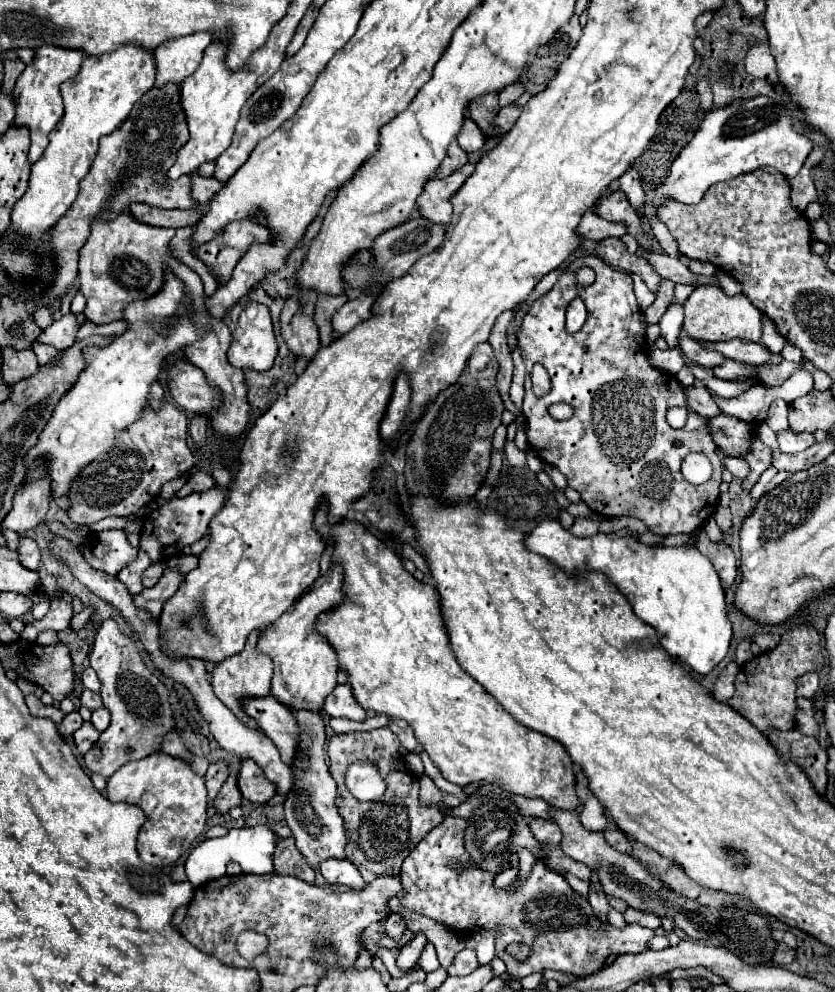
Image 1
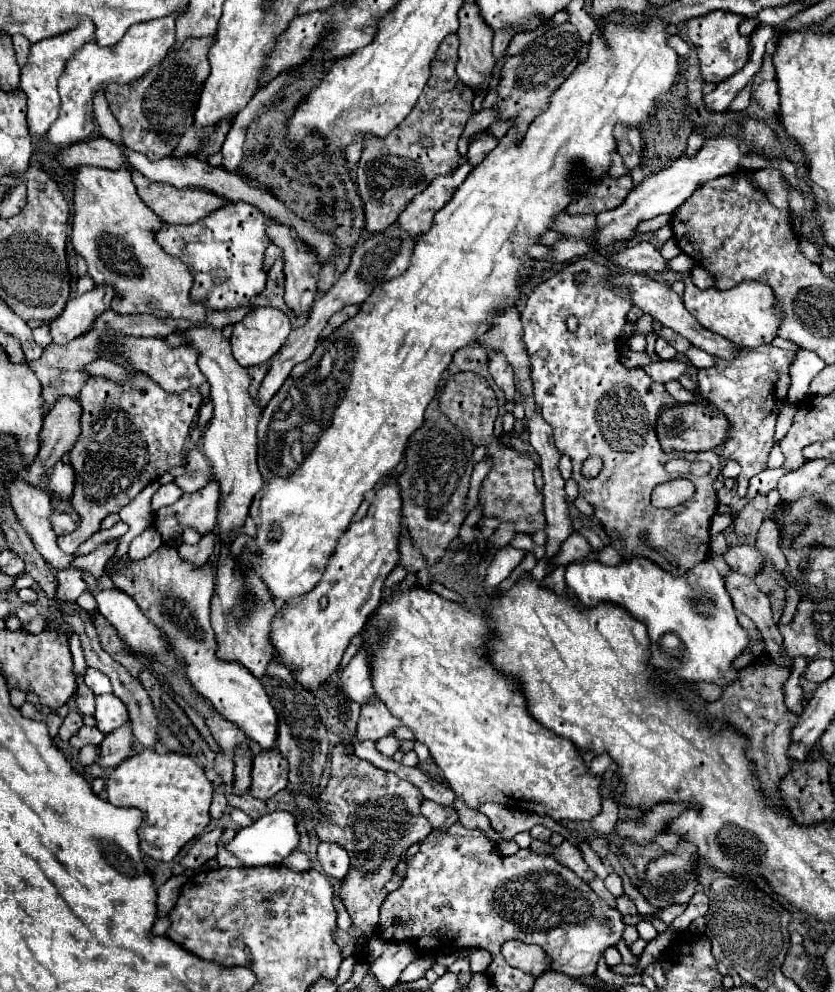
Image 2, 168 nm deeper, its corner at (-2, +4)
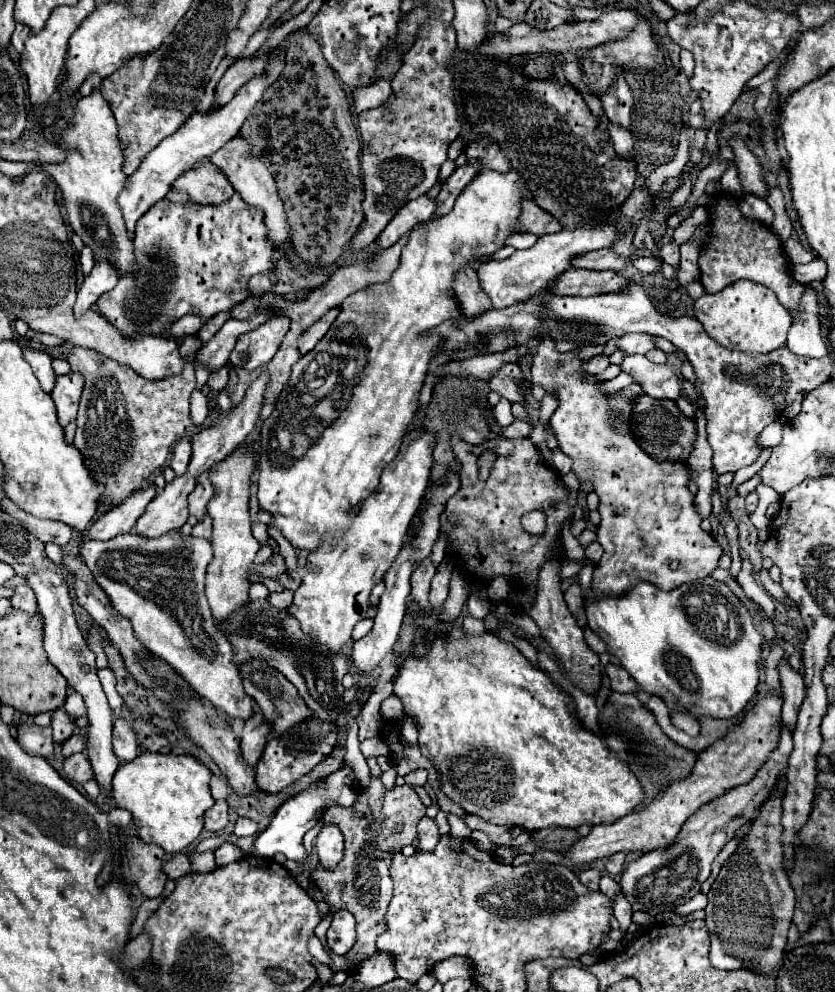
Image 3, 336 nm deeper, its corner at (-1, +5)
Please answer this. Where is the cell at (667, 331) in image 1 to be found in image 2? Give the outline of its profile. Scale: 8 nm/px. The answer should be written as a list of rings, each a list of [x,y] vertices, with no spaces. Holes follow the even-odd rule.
[[[657,338],[655,350],[657,350],[657,354],[659,354],[663,360],[673,360],[673,358],[677,358],[677,352],[673,350],[673,346],[671,346],[669,342],[663,342],[663,338]]]

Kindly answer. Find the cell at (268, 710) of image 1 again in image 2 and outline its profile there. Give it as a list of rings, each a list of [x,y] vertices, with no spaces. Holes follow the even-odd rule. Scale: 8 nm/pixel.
[[[163,544],[145,560],[133,562],[121,558],[119,562],[109,560],[105,572],[111,576],[113,584],[119,590],[125,590],[141,610],[157,624],[173,644],[175,652],[187,664],[187,678],[191,684],[207,698],[211,704],[231,722],[235,722],[243,732],[255,740],[261,750],[273,750],[277,742],[277,726],[279,716],[263,690],[263,684],[249,674],[247,668],[235,662],[219,662],[215,658],[215,634],[211,630],[211,596],[213,596],[213,572],[209,566],[193,568],[185,560],[179,558],[177,550],[169,544]]]

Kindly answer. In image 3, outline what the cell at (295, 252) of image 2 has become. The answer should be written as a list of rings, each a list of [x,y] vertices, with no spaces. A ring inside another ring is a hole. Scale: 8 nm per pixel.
[[[236,135],[222,149],[218,149],[216,153],[212,153],[210,161],[222,169],[222,173],[228,177],[228,181],[232,183],[232,187],[240,193],[240,197],[246,203],[264,209],[266,225],[270,229],[270,241],[278,249],[288,249],[290,247],[290,241],[288,241],[290,239],[290,227],[288,227],[288,219],[286,219],[282,201],[280,201],[278,193],[276,193],[276,181],[274,181],[272,173],[266,169],[266,165],[262,165],[262,161],[256,159],[250,153],[250,141],[246,141],[242,135]]]

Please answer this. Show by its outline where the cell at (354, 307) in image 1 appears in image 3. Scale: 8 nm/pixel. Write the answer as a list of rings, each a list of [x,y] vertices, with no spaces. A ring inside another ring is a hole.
[[[330,309],[326,315],[322,315],[322,317],[318,319],[318,323],[314,323],[314,325],[298,339],[298,351],[300,351],[300,355],[306,355],[310,349],[314,349],[314,345],[316,345],[316,343],[326,335],[326,331],[330,329],[330,325],[332,325],[332,321],[336,319],[338,311],[340,311],[340,309]]]

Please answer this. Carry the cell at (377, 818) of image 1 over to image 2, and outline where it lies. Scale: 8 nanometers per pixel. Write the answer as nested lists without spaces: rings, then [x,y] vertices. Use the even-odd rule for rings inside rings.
[[[343,740],[331,752],[331,776],[321,792],[321,808],[329,818],[319,826],[317,836],[349,852],[351,872],[343,880],[339,898],[353,920],[353,932],[337,930],[335,942],[341,944],[339,948],[345,958],[355,956],[357,960],[365,960],[363,950],[375,934],[373,926],[379,922],[379,906],[387,896],[385,884],[393,878],[401,854],[411,844],[427,838],[431,824],[419,810],[423,794],[411,782],[357,758],[353,752],[347,752],[349,746],[353,746],[353,740]]]

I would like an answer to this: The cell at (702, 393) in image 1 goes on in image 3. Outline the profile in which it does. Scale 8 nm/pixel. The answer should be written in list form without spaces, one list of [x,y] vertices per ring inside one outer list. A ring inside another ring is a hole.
[[[628,355],[620,363],[620,369],[632,375],[642,391],[654,399],[676,401],[682,393],[680,375],[670,365],[656,365],[644,355]]]

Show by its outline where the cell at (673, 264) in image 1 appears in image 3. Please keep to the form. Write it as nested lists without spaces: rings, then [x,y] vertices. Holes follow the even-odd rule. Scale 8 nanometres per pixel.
[[[598,249],[594,253],[582,253],[582,257],[574,257],[574,267],[584,267],[584,269],[594,269],[594,271],[620,271],[628,259],[618,257],[612,249]]]

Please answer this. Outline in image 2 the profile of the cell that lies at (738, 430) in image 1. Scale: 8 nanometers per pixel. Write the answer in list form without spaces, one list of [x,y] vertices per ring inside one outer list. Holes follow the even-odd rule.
[[[679,404],[675,408],[663,410],[659,420],[657,420],[657,436],[661,442],[661,448],[665,452],[701,452],[701,450],[713,450],[717,446],[721,446],[727,440],[727,430],[731,428],[731,424],[727,422],[727,418],[723,418],[723,414],[719,414],[719,410],[715,410],[709,404]]]

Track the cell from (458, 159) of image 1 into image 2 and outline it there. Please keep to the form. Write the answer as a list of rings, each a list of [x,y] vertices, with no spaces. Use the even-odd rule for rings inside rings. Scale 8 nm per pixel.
[[[449,34],[443,44],[439,46],[433,62],[431,62],[431,78],[423,90],[423,94],[419,96],[419,102],[415,104],[415,108],[411,110],[411,114],[383,140],[369,136],[365,140],[365,148],[359,160],[359,168],[357,168],[357,186],[359,186],[359,194],[361,200],[365,204],[365,228],[369,232],[383,232],[387,226],[391,226],[397,216],[407,208],[407,204],[419,194],[423,192],[423,188],[427,188],[431,184],[433,178],[441,176],[441,174],[451,174],[459,164],[461,164],[461,154],[457,150],[457,140],[461,136],[461,132],[465,130],[465,124],[469,120],[469,116],[473,114],[471,102],[475,98],[475,94],[465,88],[459,80],[459,76],[455,74],[455,66],[457,66],[457,34]]]

